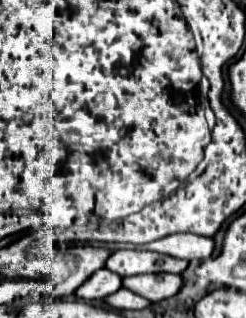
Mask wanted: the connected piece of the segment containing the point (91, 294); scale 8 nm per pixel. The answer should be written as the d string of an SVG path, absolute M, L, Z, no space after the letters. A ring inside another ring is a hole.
M98 269L76 289L74 295L84 301L94 301L94 299L104 299L106 295L116 293L120 287L122 287L120 275L116 275L108 269Z

